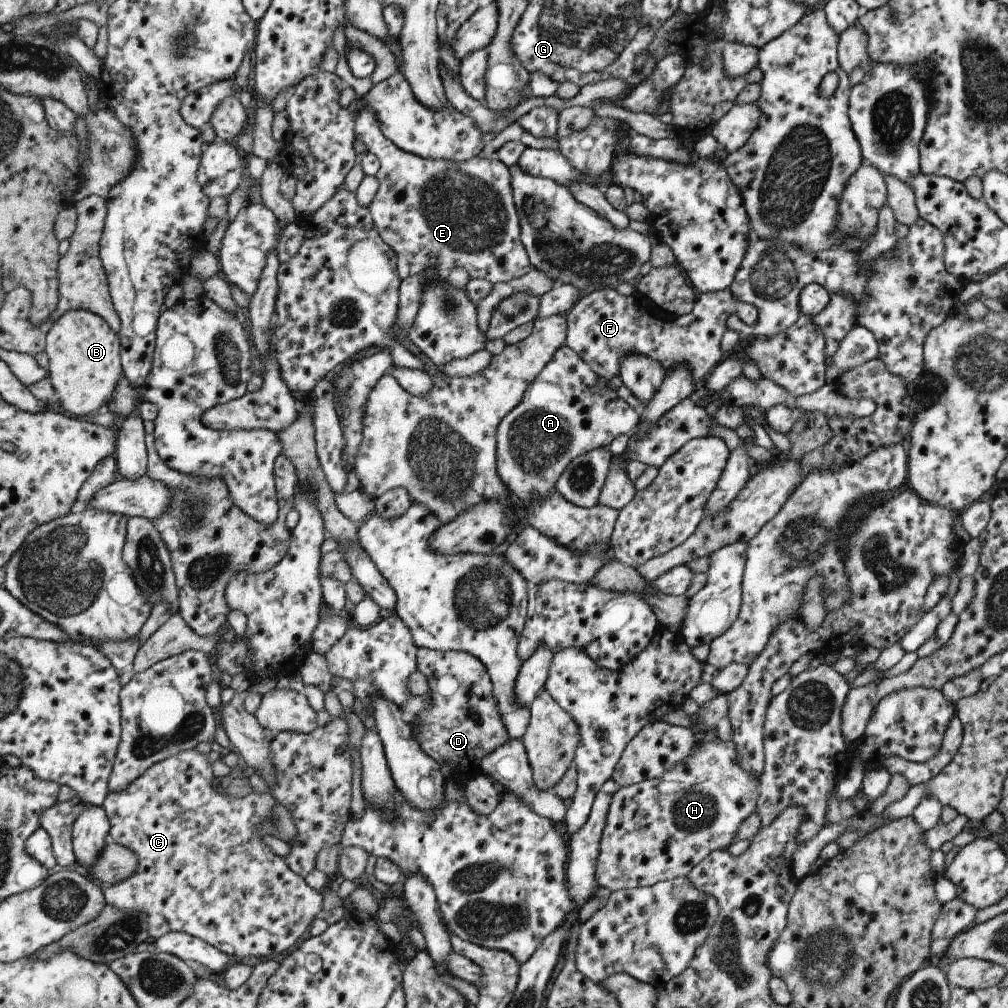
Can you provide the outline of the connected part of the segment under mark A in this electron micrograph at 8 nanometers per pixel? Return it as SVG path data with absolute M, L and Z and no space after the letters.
M567 345L560 346L543 366L541 372L527 386L521 402L514 406L496 428L496 473L522 511L535 500L555 493L555 480L563 474L567 464L591 450L607 447L619 435L634 431L638 414L609 388Z

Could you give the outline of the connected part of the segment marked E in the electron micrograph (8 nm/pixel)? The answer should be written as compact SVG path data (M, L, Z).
M362 102L358 113L353 126L354 138L361 141L367 153L379 160L379 168L374 174L378 188L368 206L369 214L381 240L396 254L400 279L417 275L426 268L435 268L442 277L455 268L463 268L470 279L499 284L519 278L530 269L527 252L519 240L521 230L512 200L508 166L489 157L475 156L463 162L453 162L445 158L429 160L405 153L382 135L376 114Z

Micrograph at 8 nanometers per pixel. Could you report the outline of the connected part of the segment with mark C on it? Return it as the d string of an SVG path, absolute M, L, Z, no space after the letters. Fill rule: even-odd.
M195 749L185 750L185 752L177 752L175 756L161 760L153 766L149 766L139 778L135 778L127 788L119 790L119 792L107 793L101 808L106 814L109 822L108 840L117 842L125 848L129 848L135 856L137 856L137 868L133 872L133 876L129 876L123 882L117 882L110 886L102 887L102 894L104 896L104 904L109 904L117 910L143 910L147 914L147 934L150 940L153 941L163 934L171 931L181 931L185 934L190 934L197 937L203 942L213 946L215 950L219 950L227 956L233 956L233 959L241 960L246 956L253 956L253 958L267 958L273 954L281 954L289 948L295 946L295 942L301 940L303 932L309 928L313 920L321 915L321 902L323 902L320 891L313 890L304 881L304 877L293 874L283 857L273 854L271 848L267 844L263 844L263 836L273 834L273 824L271 824L271 808L278 804L276 798L273 798L268 792L257 794L251 792L243 798L233 798L227 796L224 792L215 791L211 788L211 780L213 780L213 772L211 771L211 764L207 762L206 754L199 754Z

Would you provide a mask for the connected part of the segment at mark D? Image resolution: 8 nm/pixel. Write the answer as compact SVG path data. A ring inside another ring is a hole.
M416 647L416 649L417 671L425 676L427 686L429 686L429 692L427 692L429 706L423 708L408 722L412 737L419 748L427 756L430 756L439 767L443 762L449 762L449 772L445 774L445 779L452 782L453 786L463 788L468 780L479 776L479 774L484 774L479 767L479 760L487 758L487 754L491 750L501 748L508 739L503 722L501 722L501 716L495 706L495 700L491 696L489 675L485 672L483 664L467 652L457 652L457 650L439 652L439 650L423 647ZM413 726L419 726L419 732L413 732Z

